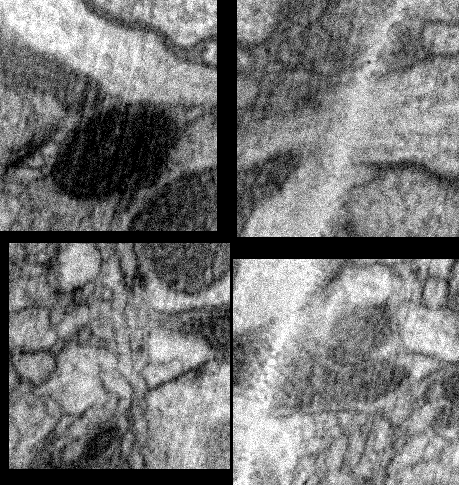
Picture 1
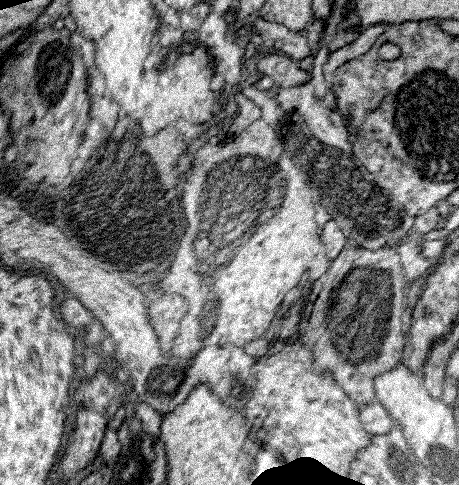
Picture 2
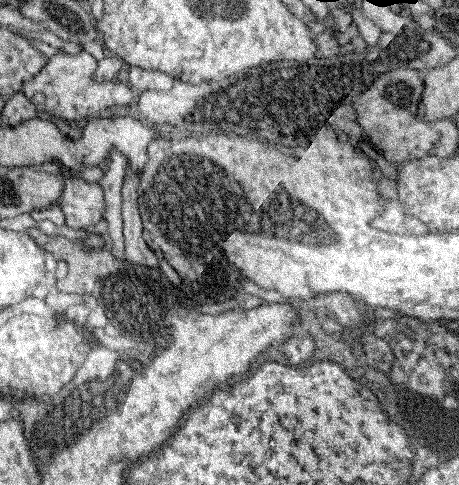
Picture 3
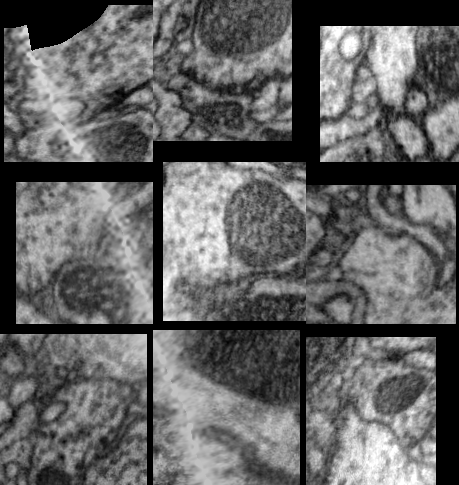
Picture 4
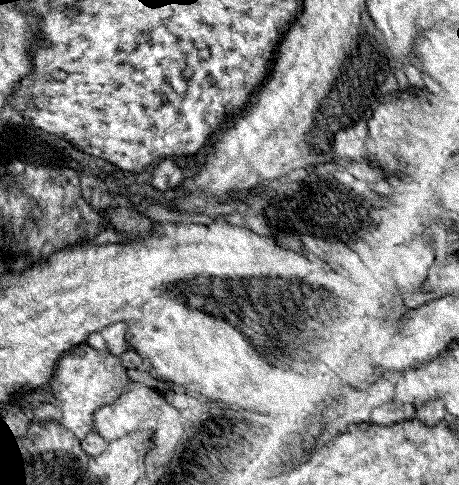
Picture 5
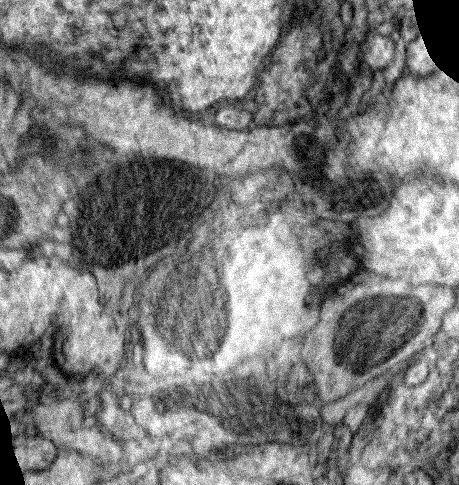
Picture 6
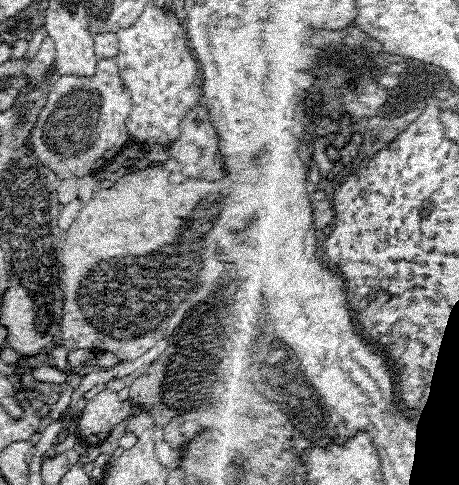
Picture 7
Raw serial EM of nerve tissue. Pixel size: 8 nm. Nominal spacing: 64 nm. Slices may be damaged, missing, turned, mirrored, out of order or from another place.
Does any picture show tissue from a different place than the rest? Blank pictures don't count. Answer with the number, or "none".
none

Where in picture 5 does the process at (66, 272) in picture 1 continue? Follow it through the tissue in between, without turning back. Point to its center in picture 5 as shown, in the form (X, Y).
(409, 268)

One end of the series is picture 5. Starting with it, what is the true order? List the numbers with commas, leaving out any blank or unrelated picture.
5, 3, 1, 7, 2, 6, 4

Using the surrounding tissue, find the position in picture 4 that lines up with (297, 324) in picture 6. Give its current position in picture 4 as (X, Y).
(177, 168)

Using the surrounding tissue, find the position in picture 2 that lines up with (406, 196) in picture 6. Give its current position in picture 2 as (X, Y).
(255, 414)

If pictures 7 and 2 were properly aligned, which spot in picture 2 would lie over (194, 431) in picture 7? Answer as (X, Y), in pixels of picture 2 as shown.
(87, 128)

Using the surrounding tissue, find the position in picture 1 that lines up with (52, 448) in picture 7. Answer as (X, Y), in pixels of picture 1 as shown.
(46, 327)

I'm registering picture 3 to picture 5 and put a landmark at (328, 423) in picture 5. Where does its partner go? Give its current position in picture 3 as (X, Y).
(216, 94)

